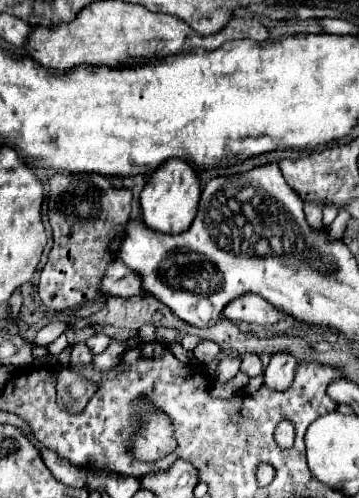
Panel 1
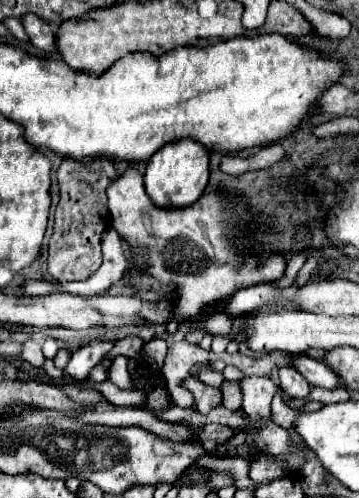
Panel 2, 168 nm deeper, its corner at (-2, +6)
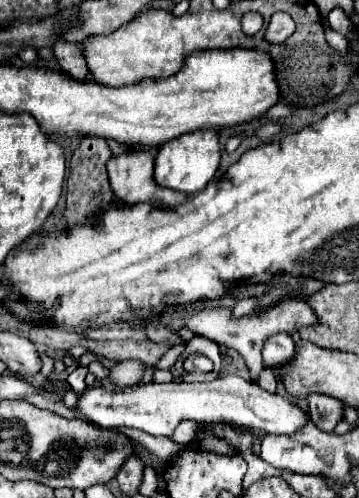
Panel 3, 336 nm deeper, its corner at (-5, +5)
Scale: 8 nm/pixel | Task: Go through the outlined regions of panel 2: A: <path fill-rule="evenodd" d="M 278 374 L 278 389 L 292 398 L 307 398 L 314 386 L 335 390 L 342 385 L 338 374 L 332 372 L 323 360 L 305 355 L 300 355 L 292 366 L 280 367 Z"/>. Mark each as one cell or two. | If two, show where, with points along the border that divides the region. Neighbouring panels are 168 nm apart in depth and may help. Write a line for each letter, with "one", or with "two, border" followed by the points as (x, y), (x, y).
A: two, border (294, 365), (303, 376), (312, 386)

